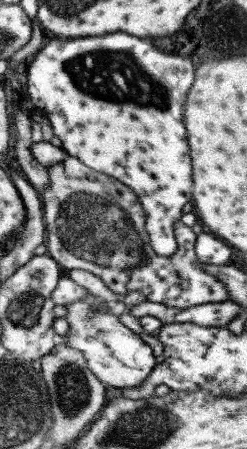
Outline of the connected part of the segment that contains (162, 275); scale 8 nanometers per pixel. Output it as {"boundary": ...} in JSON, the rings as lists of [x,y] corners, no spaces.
{"boundary":[[[66,156],[59,166],[50,166],[47,169],[48,183],[39,194],[41,203],[43,226],[45,229],[44,245],[46,255],[52,258],[59,267],[66,272],[70,269],[80,269],[97,276],[112,292],[127,294],[134,290],[145,296],[146,301],[163,304],[166,307],[185,309],[191,306],[224,302],[230,300],[224,284],[206,274],[198,266],[195,256],[195,235],[191,228],[184,226],[180,221],[173,225],[176,239],[177,253],[170,257],[158,257],[152,250],[144,231],[146,214],[140,205],[135,192],[128,186],[122,185],[118,179],[110,177],[88,168],[77,158]]]}

